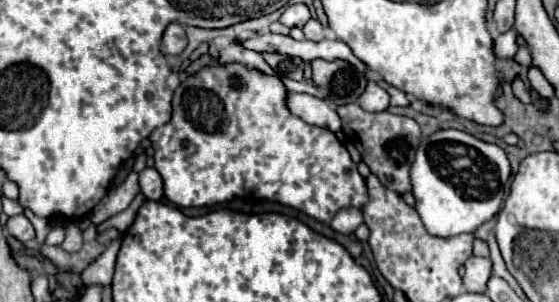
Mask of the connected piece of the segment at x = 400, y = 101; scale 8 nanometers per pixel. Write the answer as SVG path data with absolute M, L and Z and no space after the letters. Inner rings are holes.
M377 80L377 84L389 92L389 96L391 96L391 106L411 106L411 100L409 100L409 96L407 96L405 92L393 88L393 86L387 84L385 80Z

